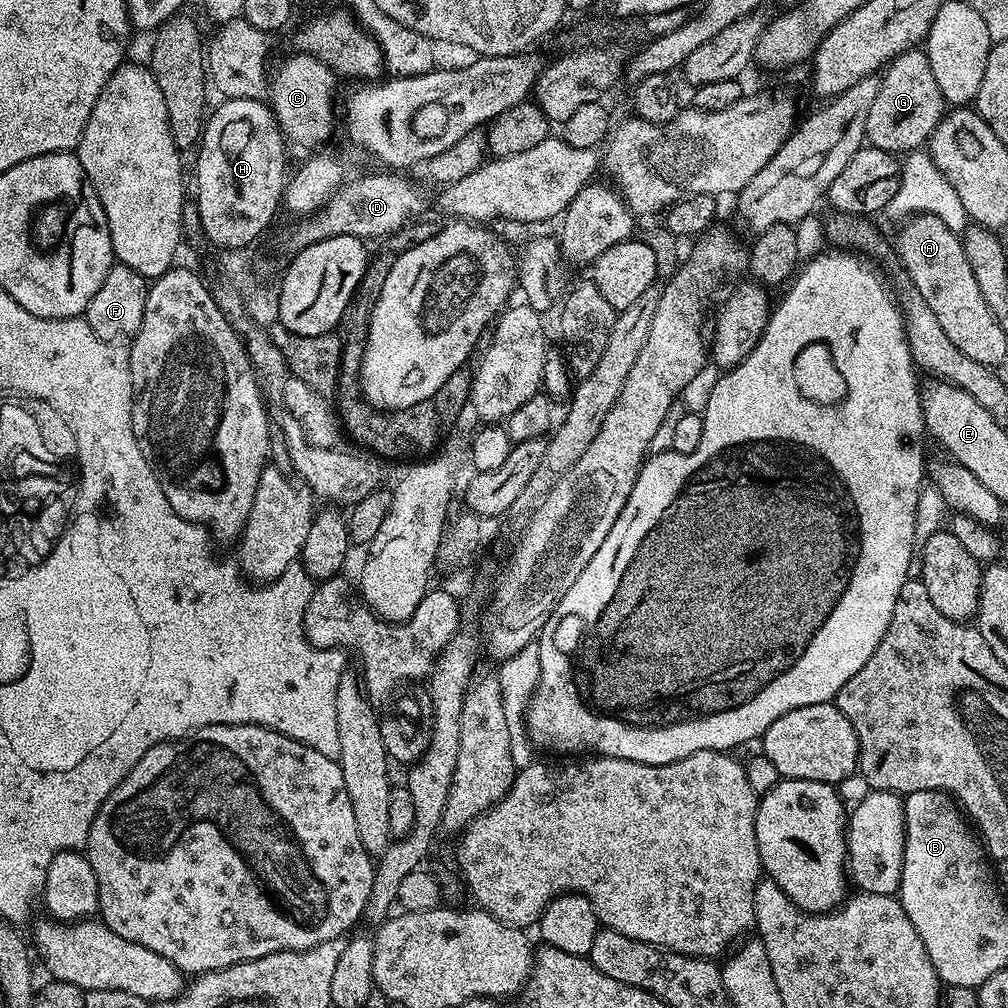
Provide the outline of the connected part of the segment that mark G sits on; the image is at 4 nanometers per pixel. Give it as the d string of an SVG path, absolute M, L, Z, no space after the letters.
M914 47L896 56L892 63L883 69L878 98L874 98L874 106L870 106L870 118L866 118L867 143L878 150L893 154L909 154L923 149L945 115L946 105L938 90L938 82L934 82L934 70L930 70L928 53Z

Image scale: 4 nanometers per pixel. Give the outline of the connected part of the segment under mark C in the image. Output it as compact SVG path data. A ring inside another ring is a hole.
M297 51L296 56L288 56L270 76L270 107L276 115L285 141L301 144L308 150L316 150L332 136L336 124L338 128L338 112L332 95L336 92L337 77L317 56L309 56L307 52Z

